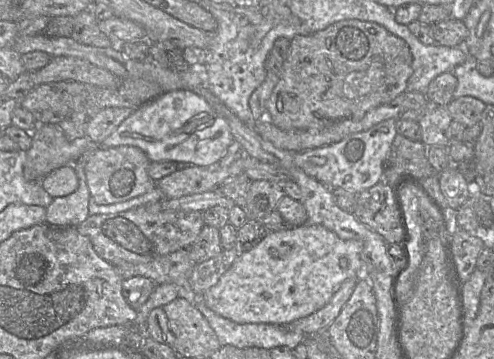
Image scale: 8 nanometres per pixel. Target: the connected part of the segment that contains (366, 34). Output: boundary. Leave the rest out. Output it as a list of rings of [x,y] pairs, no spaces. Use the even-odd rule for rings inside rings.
[[[339,21],[323,30],[297,35],[290,40],[282,73],[267,102],[267,118],[283,130],[322,130],[343,120],[359,120],[369,110],[405,92],[412,72],[412,54],[402,38],[375,22]]]

